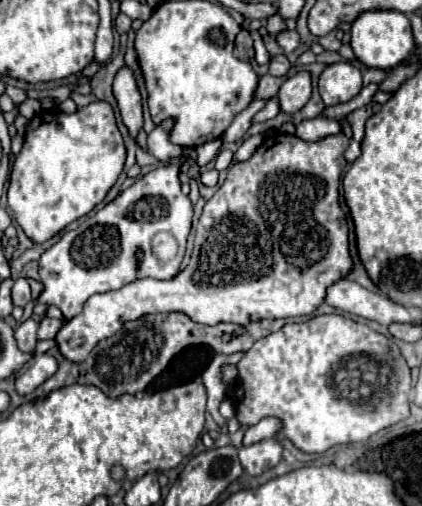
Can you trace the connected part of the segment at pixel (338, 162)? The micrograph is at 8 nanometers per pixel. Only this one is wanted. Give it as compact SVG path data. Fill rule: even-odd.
M271 133L263 139L263 143L259 145L259 149L251 155L251 159L247 161L237 161L231 165L231 169L227 169L227 179L223 181L223 185L215 191L215 195L205 203L203 215L197 223L197 233L195 233L195 247L193 247L193 257L189 261L189 265L173 279L169 281L157 281L157 279L137 279L135 283L129 283L127 287L121 287L119 291L107 291L107 293L99 293L93 295L91 299L87 299L87 303L83 305L83 313L75 315L73 319L69 319L57 333L55 341L57 341L57 349L59 353L73 363L83 363L87 359L87 355L91 353L91 349L101 341L107 339L111 335L115 335L121 325L125 321L131 319L139 319L141 315L147 313L167 313L167 311L183 311L187 313L193 321L203 323L203 325L215 325L219 321L231 321L231 323L249 323L249 321L259 321L259 319L281 319L281 317L299 317L299 315L309 315L313 313L319 303L325 299L325 291L331 283L343 279L349 271L351 271L351 257L349 257L349 227L347 227L347 219L345 213L339 207L339 179L341 173L347 165L343 153L349 145L349 139L343 133L337 135L329 135L317 143L307 143L303 139L299 139L297 135L287 135L287 133Z

